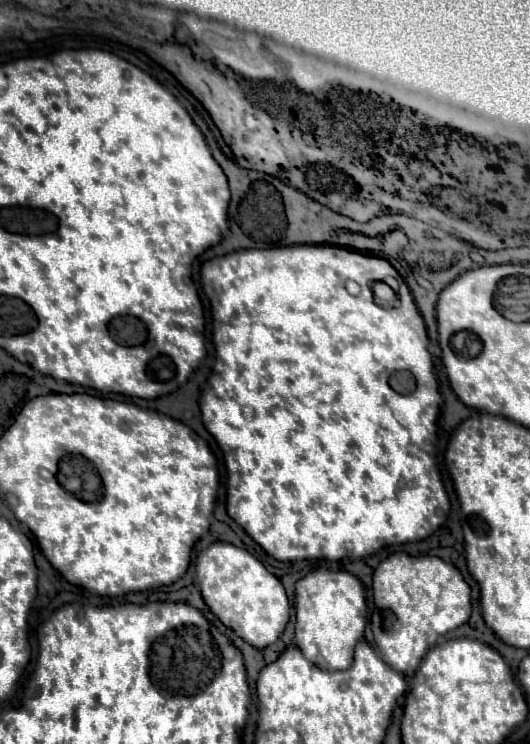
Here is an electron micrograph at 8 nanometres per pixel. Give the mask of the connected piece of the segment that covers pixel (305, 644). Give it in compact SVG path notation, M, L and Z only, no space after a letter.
M313 570L295 586L295 644L321 670L347 670L353 662L353 648L363 638L367 622L367 604L363 584L357 576L345 570Z

